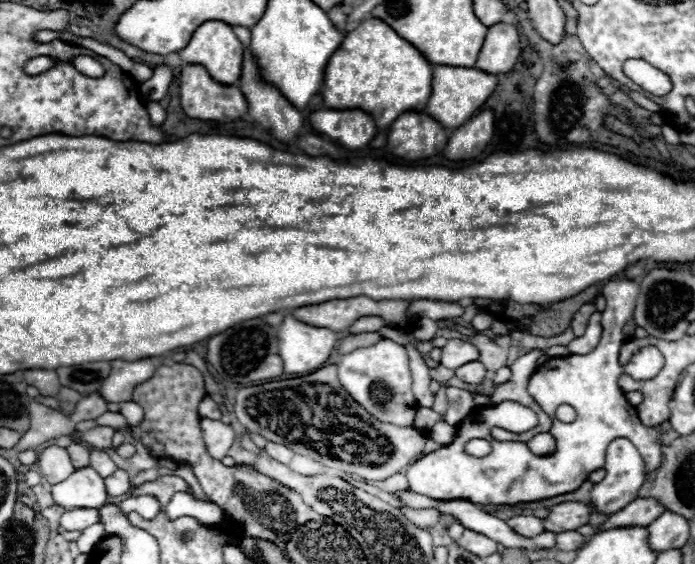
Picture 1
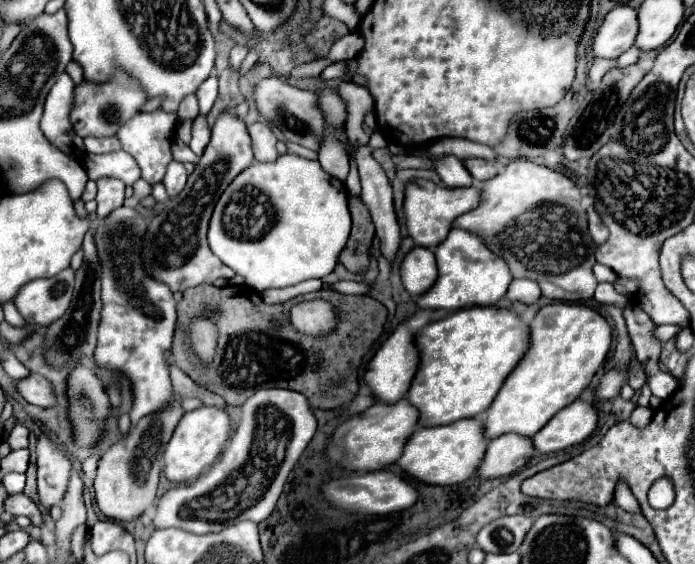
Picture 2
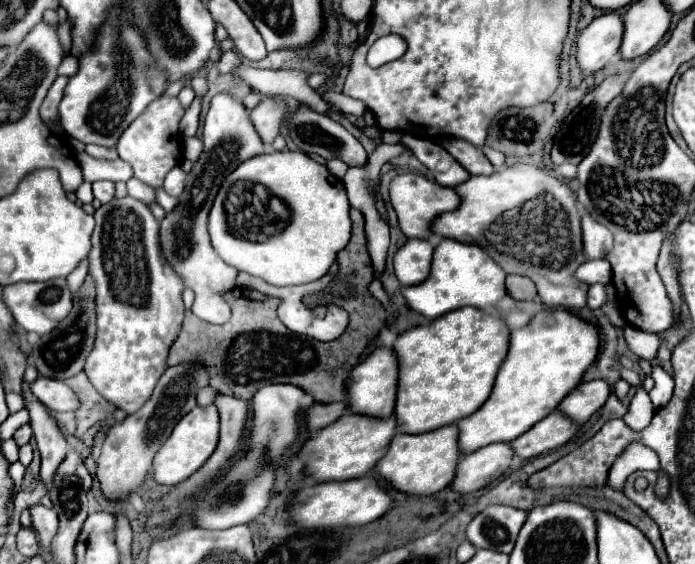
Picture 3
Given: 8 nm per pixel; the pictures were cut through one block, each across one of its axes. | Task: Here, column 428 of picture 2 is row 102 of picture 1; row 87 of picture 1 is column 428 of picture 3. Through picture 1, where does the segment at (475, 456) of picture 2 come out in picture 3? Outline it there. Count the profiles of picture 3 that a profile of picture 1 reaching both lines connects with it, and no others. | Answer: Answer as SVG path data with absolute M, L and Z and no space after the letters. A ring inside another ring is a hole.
M444 426L424 434L396 434L384 454L374 466L376 474L382 476L394 490L410 496L432 496L446 488L454 476L460 452L456 446L456 426Z

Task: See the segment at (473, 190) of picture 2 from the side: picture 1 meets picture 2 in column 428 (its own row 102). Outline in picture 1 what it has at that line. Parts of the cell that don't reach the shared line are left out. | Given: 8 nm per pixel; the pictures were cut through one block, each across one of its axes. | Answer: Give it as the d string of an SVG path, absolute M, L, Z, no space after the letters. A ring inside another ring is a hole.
M184 66L180 72L180 104L190 118L232 122L248 110L246 96L238 86L222 86L214 82L202 66Z

